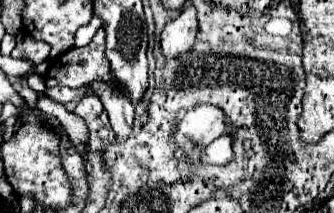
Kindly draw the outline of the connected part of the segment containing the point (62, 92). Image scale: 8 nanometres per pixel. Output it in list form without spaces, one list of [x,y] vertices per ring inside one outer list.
[[[85,85],[85,89],[69,89],[69,87],[51,87],[45,91],[45,95],[53,101],[59,101],[59,103],[69,103],[73,101],[75,97],[81,97],[81,95],[93,95],[93,89],[89,85]]]

